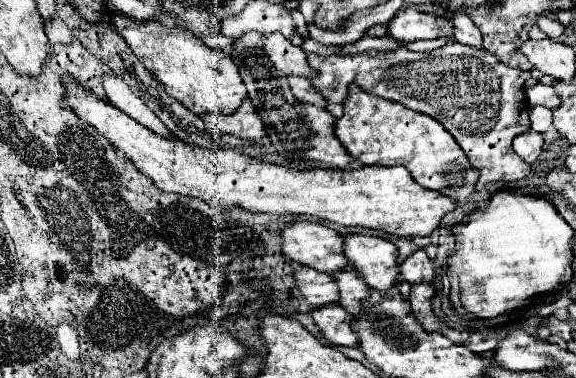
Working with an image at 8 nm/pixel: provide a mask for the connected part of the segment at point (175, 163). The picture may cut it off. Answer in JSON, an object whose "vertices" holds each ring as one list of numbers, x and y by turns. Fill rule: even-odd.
{"vertices":[[64,79,64,83,68,87,64,105,72,107,84,123,96,127,162,191,200,197,214,207,238,205,248,211,276,215,312,215,344,227,362,225,382,229,396,237,430,235,440,225,440,219,458,207,458,203,446,195,420,187,404,167,364,165,348,171,294,171,256,161,254,157,240,155,234,149,200,149,182,141,172,141,152,133,118,107,96,99,72,79]]}

